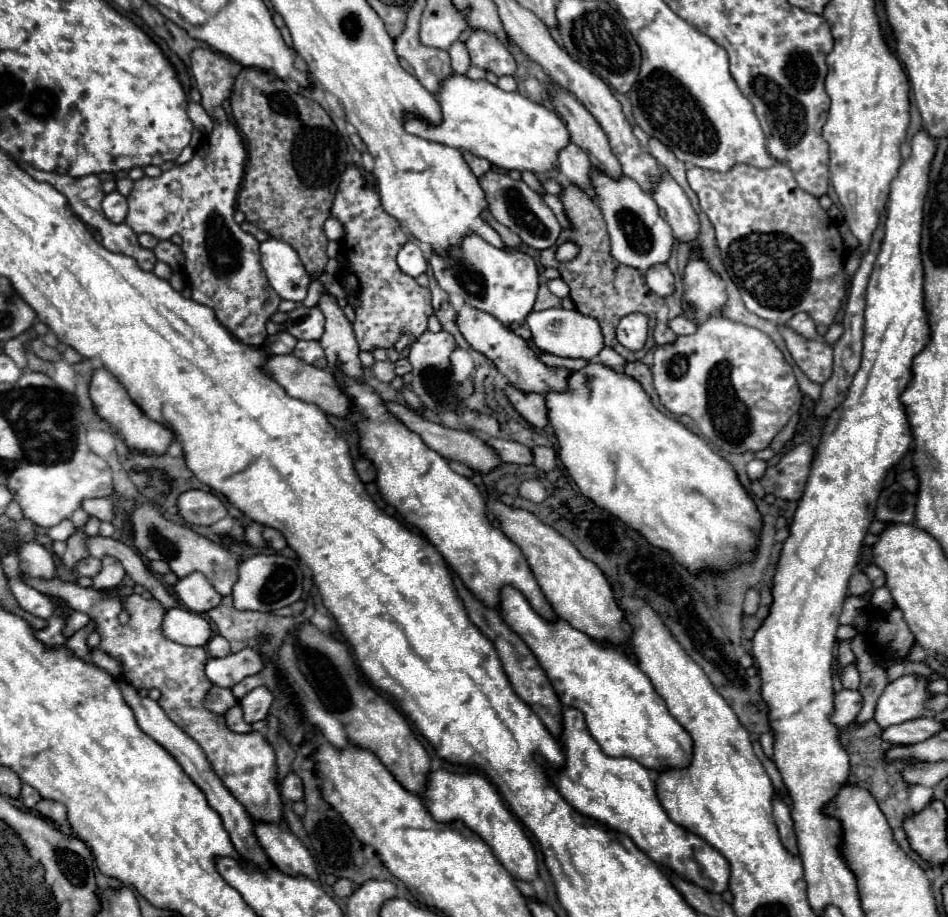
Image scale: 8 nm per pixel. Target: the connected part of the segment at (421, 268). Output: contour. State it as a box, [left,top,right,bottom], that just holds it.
[397,242,427,278]

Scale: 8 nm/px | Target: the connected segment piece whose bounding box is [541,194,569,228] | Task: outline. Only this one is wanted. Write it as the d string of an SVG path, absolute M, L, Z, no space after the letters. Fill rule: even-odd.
M543 194L541 198L543 198L543 202L545 202L553 212L555 212L555 216L557 216L559 224L561 224L563 228L569 228L569 222L567 222L567 218L565 218L565 212L563 212L563 206L561 206L559 198L557 198L557 196L553 196L553 194Z

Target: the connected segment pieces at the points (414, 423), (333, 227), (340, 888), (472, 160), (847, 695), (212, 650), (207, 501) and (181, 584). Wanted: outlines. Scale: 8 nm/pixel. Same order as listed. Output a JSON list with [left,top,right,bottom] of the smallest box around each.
[[387,402,501,472],[325,216,345,242],[333,878,355,898],[463,156,491,176],[831,690,861,728],[205,636,229,656],[177,490,227,526],[173,572,221,612]]

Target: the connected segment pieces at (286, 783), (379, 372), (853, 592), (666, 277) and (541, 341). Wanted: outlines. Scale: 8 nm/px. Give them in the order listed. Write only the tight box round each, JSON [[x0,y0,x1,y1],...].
[[279,772,303,800],[373,362,395,382],[849,570,871,596],[643,264,673,296],[525,308,603,360]]

